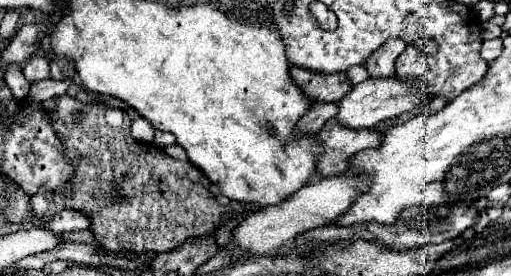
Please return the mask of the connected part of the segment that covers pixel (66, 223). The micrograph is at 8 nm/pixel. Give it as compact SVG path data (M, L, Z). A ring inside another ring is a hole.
M62 209L58 211L48 223L46 227L54 233L64 233L64 231L82 231L82 229L90 229L90 217L84 215L82 211L76 209Z

